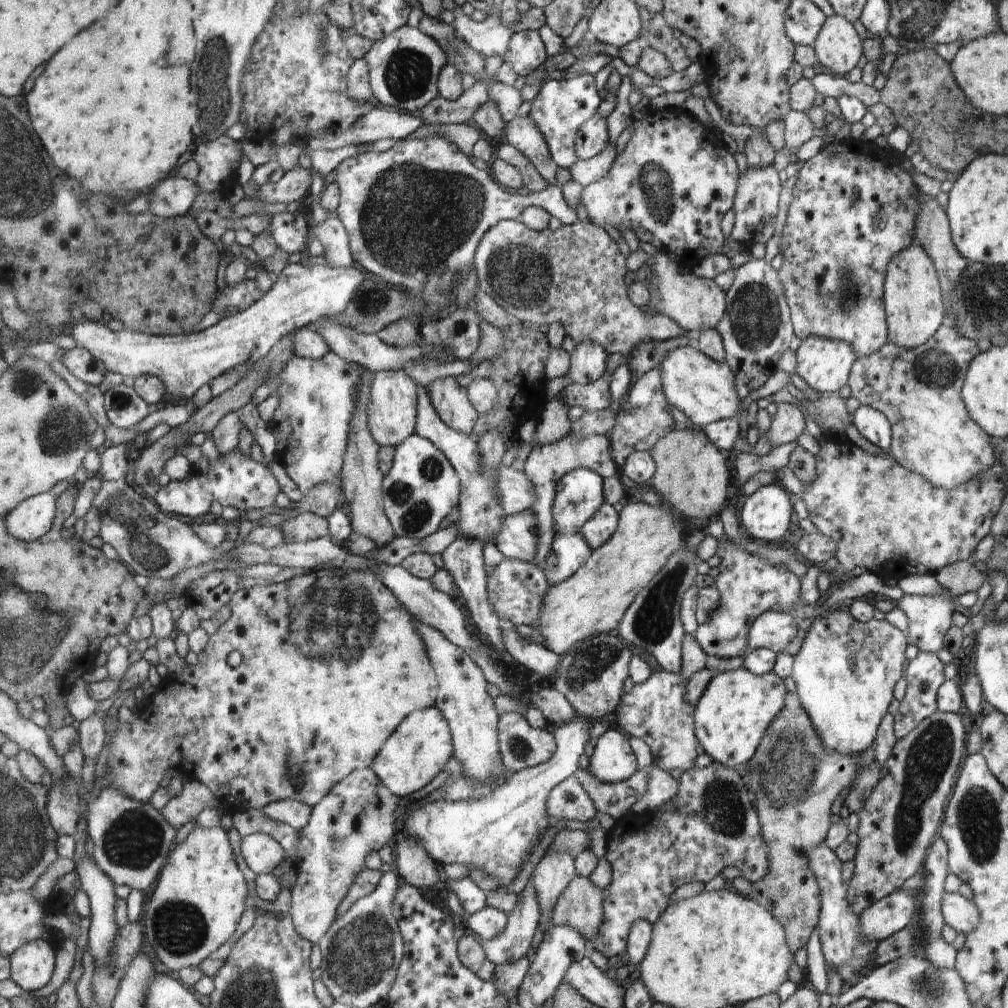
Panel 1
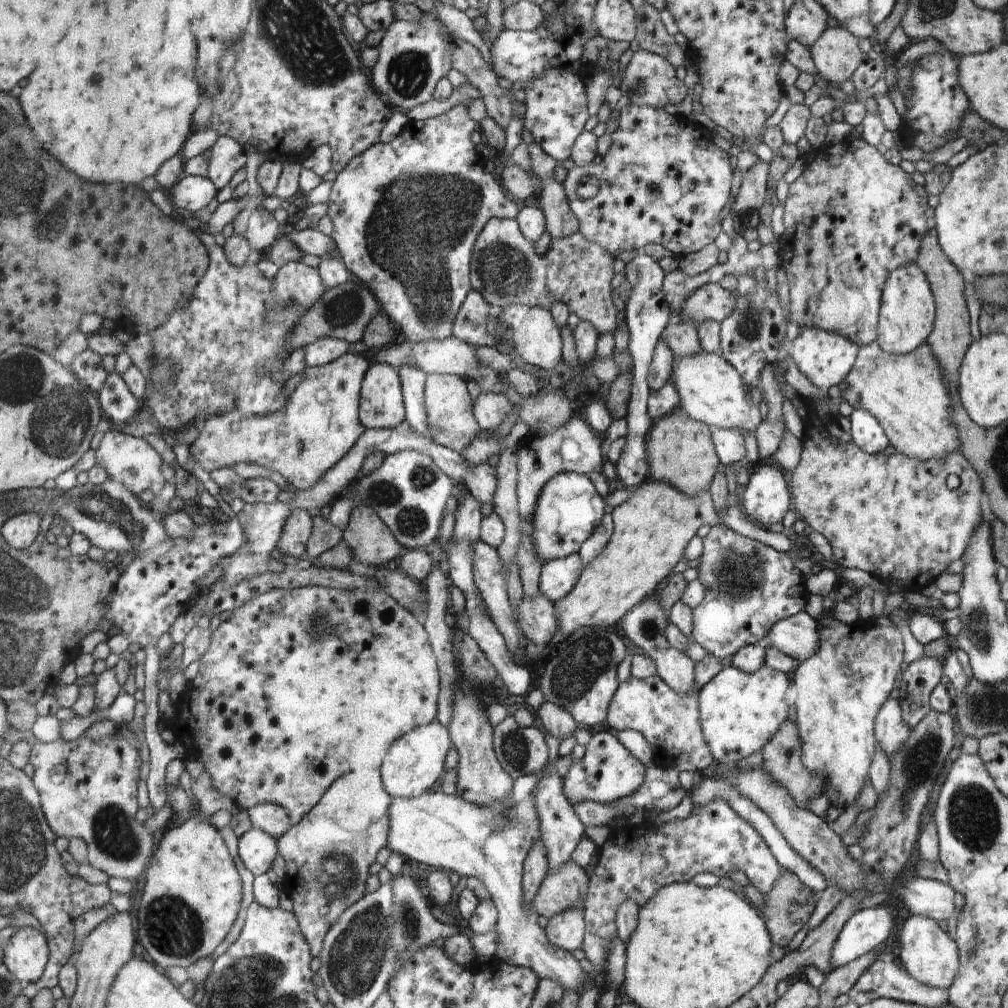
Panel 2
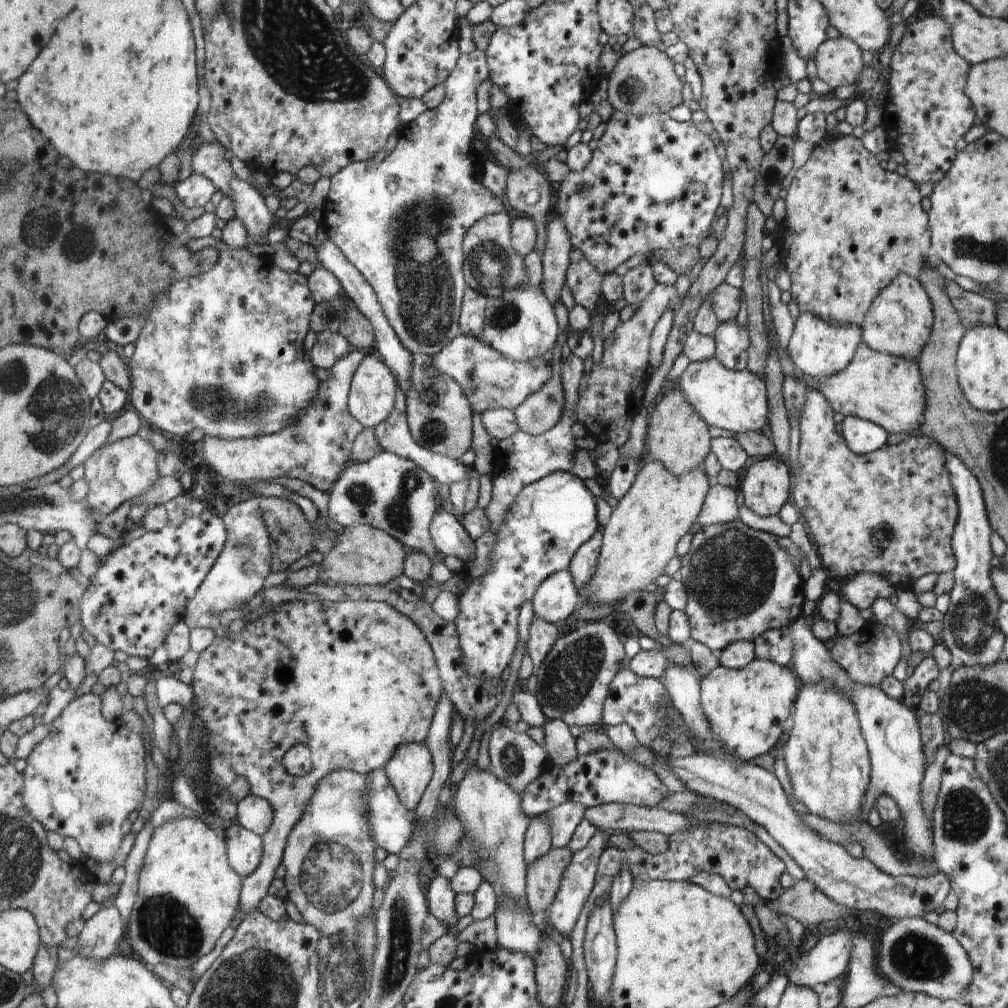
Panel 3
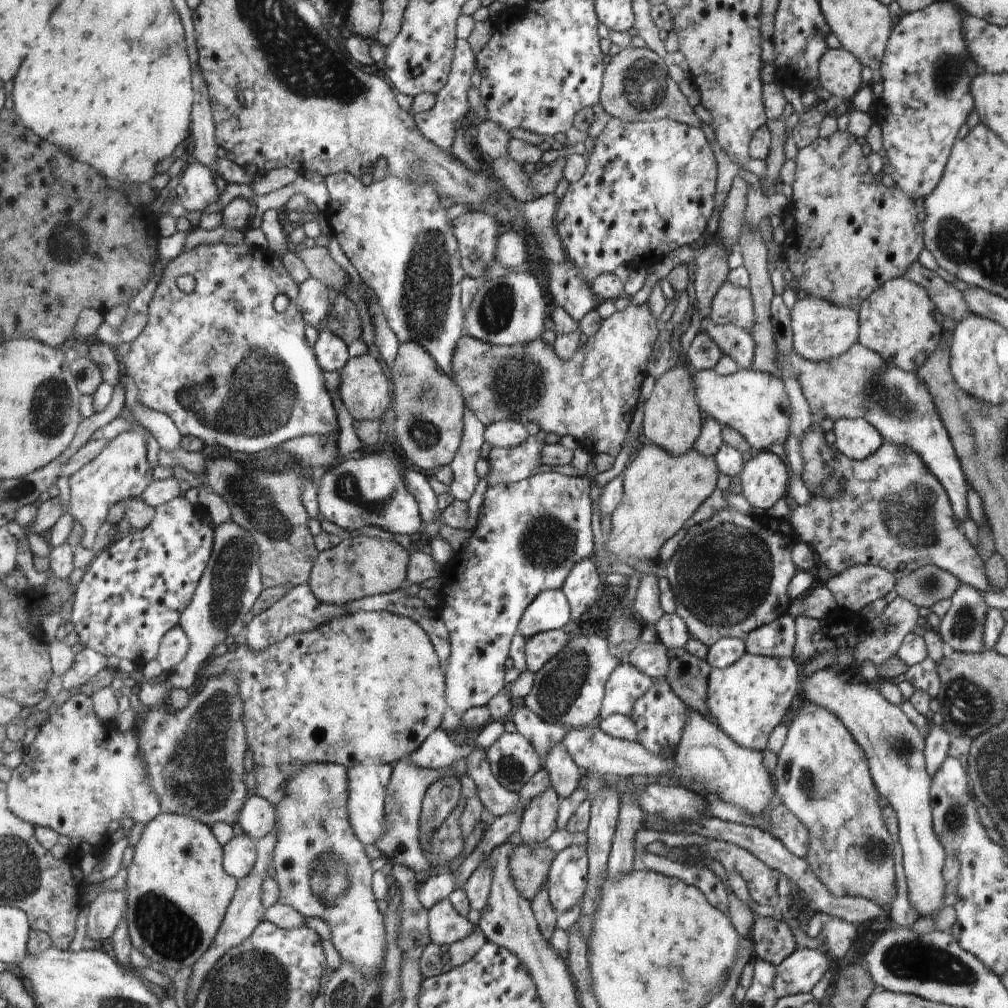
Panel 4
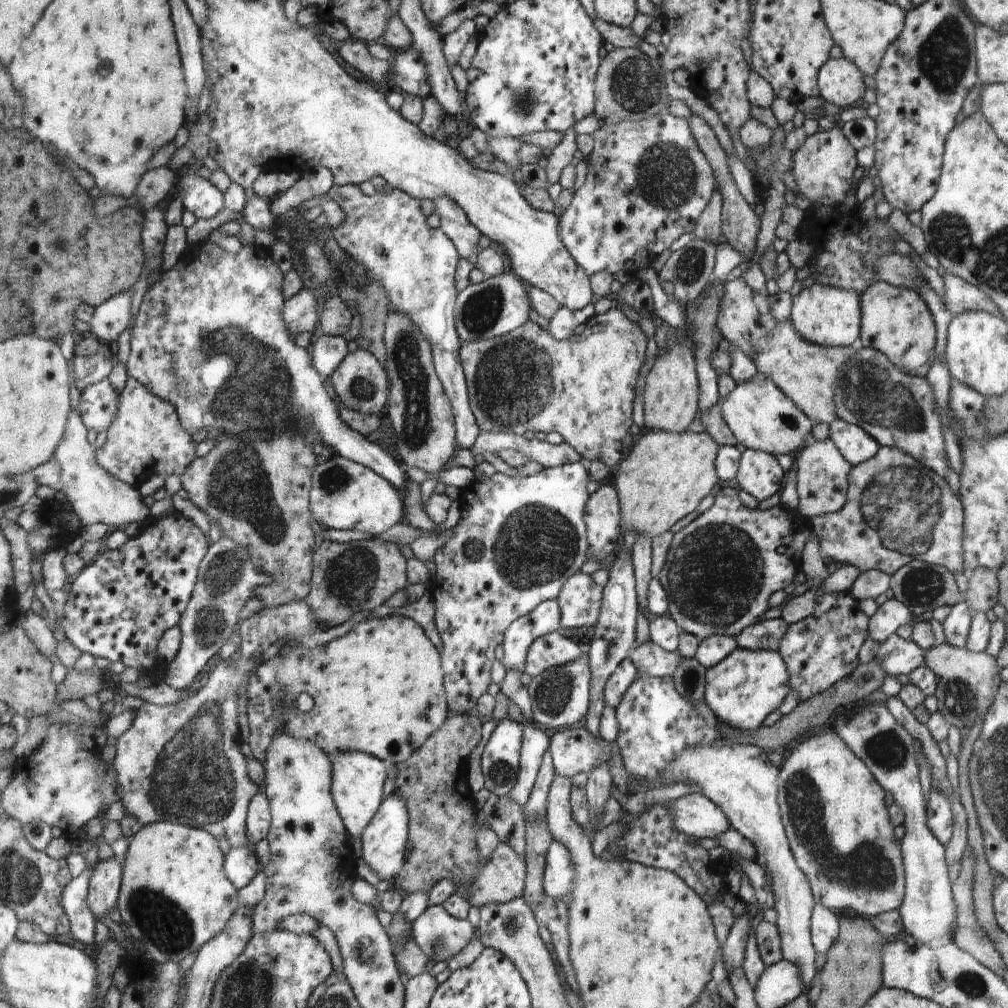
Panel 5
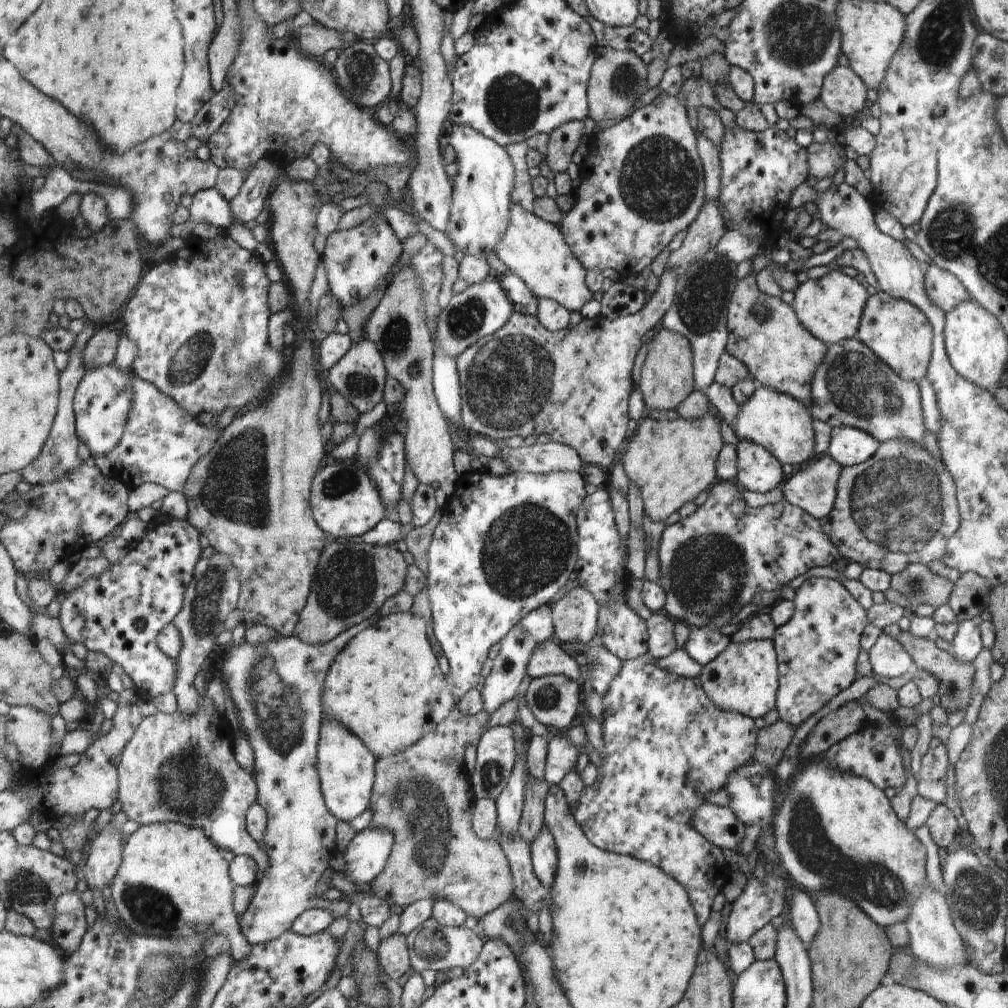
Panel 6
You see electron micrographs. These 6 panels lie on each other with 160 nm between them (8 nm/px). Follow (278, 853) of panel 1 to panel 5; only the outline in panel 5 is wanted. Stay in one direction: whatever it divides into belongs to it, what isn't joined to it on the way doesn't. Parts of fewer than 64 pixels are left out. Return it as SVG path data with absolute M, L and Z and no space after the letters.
M251 845L232 847L226 854L225 873L238 891L256 876L260 868L261 865Z

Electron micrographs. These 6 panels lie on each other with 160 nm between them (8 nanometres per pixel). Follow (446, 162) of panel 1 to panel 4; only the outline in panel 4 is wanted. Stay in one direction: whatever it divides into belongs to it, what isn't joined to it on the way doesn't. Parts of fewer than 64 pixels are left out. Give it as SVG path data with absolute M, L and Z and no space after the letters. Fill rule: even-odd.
M457 39L447 84L435 94L435 105L431 109L414 115L414 118L417 119L418 130L421 131L424 138L427 138L448 154L452 140L454 140L454 134L457 133L458 124L464 120L464 114L468 112L466 90L470 86L470 74L476 67L477 58L474 58L472 47L467 43L467 39ZM339 172L325 176L330 202L324 215L331 234L338 240L344 254L356 268L364 285L375 293L388 326L399 343L414 341L421 344L437 361L442 371L452 378L453 356L457 342L464 336L466 318L461 302L461 282L465 272L461 267L458 243L452 232L446 209L440 206L440 192L431 183L414 183L387 175L385 180L364 186L359 178Z

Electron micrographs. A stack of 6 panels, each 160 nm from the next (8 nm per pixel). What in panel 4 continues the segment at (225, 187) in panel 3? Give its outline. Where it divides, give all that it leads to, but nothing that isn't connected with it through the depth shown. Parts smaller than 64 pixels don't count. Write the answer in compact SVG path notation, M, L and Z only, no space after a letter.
M201 69L192 72L192 89L194 90L193 133L195 163L202 163L214 169L215 152L218 146L215 141L215 126L207 91L207 82Z

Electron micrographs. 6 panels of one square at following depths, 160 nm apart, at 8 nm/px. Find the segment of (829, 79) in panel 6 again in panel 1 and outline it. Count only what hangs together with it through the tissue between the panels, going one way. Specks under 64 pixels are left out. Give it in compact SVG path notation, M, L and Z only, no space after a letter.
M836 14L826 17L813 49L818 67L838 76L846 77L862 58L860 36L850 21Z

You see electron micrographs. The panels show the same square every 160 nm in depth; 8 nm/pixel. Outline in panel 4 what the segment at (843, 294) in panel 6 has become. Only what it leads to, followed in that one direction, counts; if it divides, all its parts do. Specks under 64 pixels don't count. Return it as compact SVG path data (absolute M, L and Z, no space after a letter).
M800 294L791 309L791 329L793 349L806 360L812 362L832 361L840 357L856 344L858 338L858 309L828 302L824 299Z

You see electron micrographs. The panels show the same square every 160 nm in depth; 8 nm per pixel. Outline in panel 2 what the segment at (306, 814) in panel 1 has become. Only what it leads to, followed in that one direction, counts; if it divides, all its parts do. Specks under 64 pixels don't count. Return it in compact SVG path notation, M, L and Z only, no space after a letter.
M261 803L247 811L252 828L263 830L275 839L292 826L288 811L278 803Z

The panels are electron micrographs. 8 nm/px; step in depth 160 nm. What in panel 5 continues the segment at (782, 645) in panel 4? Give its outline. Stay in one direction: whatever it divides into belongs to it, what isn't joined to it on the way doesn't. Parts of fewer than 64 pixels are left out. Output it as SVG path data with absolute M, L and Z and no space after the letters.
M779 615L766 618L763 622L754 623L735 637L737 647L746 650L780 649L781 642L788 632L789 624Z

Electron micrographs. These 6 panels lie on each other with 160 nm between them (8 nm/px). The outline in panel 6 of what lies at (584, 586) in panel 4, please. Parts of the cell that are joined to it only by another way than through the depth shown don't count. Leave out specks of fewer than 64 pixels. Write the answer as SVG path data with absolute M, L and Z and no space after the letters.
M575 584L565 595L552 604L554 637L562 643L583 642L589 645L596 635L600 606L596 598Z

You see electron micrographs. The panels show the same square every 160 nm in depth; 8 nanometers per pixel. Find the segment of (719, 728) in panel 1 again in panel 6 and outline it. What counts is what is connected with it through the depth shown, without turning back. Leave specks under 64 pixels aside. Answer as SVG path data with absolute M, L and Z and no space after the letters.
M772 640L731 641L710 664L702 667L701 686L721 710L733 711L749 718L763 718L775 709L779 681L779 664Z

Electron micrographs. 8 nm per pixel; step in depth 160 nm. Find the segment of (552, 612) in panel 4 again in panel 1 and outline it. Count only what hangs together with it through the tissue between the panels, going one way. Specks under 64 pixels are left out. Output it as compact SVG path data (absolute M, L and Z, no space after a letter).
M580 532L575 535L556 535L542 564L549 584L561 585L588 560L592 551Z

